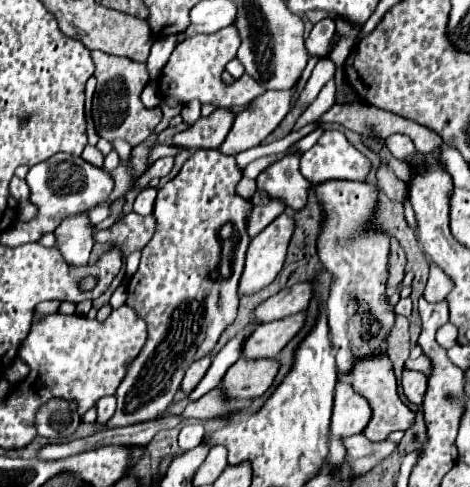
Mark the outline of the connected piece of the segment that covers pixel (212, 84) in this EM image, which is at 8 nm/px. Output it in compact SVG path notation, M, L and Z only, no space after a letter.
M235 25L223 27L215 33L203 33L203 35L185 39L181 45L175 47L175 51L169 57L169 63L163 67L163 73L159 79L161 95L163 97L171 95L183 103L199 99L201 103L215 103L219 107L245 105L262 95L266 89L246 73L231 85L225 85L221 81L221 73L225 71L225 65L231 59L235 59L239 45L241 45L241 37Z

